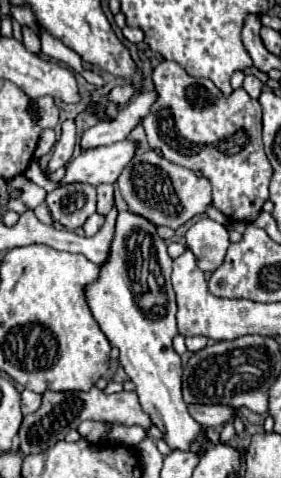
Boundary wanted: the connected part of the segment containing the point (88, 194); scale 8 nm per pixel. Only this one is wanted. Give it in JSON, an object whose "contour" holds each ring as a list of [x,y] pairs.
{"contour":[[[90,184],[58,186],[46,196],[52,220],[66,230],[80,228],[96,212],[96,190]]]}

